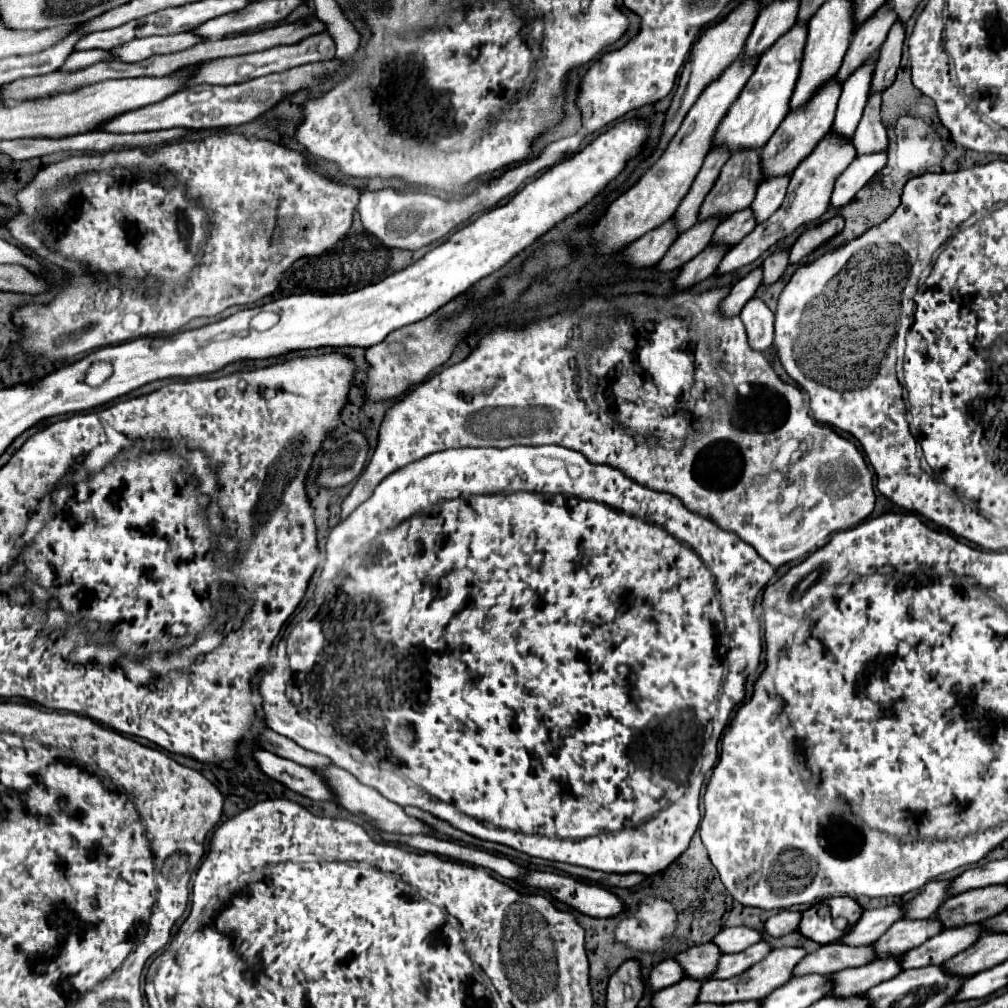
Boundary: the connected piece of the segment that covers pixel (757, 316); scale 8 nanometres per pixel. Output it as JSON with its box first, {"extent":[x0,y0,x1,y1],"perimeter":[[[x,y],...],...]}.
{"extent":[740,298,774,352],"perimeter":[[[752,298],[740,312],[742,324],[746,328],[748,334],[748,344],[752,350],[764,352],[766,348],[772,346],[772,338],[774,338],[774,314],[770,312],[770,308],[758,300]]]}

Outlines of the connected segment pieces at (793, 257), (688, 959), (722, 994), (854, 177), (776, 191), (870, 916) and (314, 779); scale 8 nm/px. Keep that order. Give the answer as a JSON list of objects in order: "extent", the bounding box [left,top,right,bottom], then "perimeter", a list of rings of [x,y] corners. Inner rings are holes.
[{"extent":[790,216,844,264],"perimeter":[[[836,216],[816,228],[810,228],[806,232],[802,232],[802,236],[796,240],[796,244],[790,250],[790,264],[800,264],[802,258],[806,258],[808,254],[812,254],[816,248],[820,248],[824,242],[828,242],[832,236],[840,234],[844,228],[844,220],[842,216]]]},{"extent":[674,942,720,980],"perimeter":[[[712,942],[692,946],[692,948],[674,956],[674,960],[684,970],[684,978],[696,978],[696,980],[710,976],[710,968],[716,968],[718,958],[720,958],[720,952]]]},{"extent":[696,948,806,1004],"perimeter":[[[774,948],[766,960],[760,960],[754,964],[754,968],[748,968],[746,972],[728,978],[728,980],[706,980],[700,988],[698,1000],[696,1002],[706,1002],[706,1004],[732,1004],[732,1002],[744,1002],[744,1000],[762,1000],[768,996],[772,990],[778,986],[786,984],[792,978],[794,966],[800,962],[800,958],[806,954],[804,948]]]},{"extent":[830,154,886,208],"perimeter":[[[868,154],[868,156],[858,156],[836,180],[830,206],[832,208],[842,208],[854,200],[856,192],[866,186],[866,182],[878,174],[886,166],[886,156],[880,154]]]},{"extent":[750,176,788,224],"perimeter":[[[778,176],[774,180],[764,180],[758,190],[756,190],[756,198],[750,204],[750,210],[754,212],[754,220],[756,224],[762,224],[764,220],[768,220],[782,204],[784,196],[786,196],[786,188],[788,188],[788,176]]]},{"extent":[842,906,902,946],"perimeter":[[[886,906],[886,908],[876,908],[876,910],[864,910],[858,924],[850,928],[848,936],[842,936],[842,944],[852,944],[852,946],[868,946],[874,940],[878,940],[890,924],[898,922],[902,918],[902,908],[900,906]]]},{"extent":[252,750,334,800],"perimeter":[[[254,750],[252,756],[262,774],[284,784],[286,788],[312,800],[334,800],[334,794],[330,794],[330,788],[326,788],[324,780],[318,774],[314,774],[314,770],[266,750]]]}]

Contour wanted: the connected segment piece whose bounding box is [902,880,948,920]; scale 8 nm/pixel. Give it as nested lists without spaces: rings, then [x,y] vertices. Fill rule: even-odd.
[[[932,880],[930,884],[926,884],[926,888],[922,888],[922,892],[918,892],[912,900],[902,904],[906,908],[904,918],[908,918],[908,920],[930,918],[942,904],[942,900],[948,898],[946,886],[948,886],[946,880]]]

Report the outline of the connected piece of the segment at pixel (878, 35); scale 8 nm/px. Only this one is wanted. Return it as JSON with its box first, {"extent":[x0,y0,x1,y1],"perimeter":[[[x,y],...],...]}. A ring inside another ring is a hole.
{"extent":[836,4,896,84],"perimeter":[[[884,4],[876,12],[876,16],[872,16],[870,20],[866,20],[854,32],[854,38],[850,42],[850,48],[848,48],[846,56],[844,56],[842,68],[836,74],[836,82],[842,84],[854,70],[858,70],[864,62],[868,62],[878,52],[878,48],[886,40],[886,34],[892,28],[894,22],[896,22],[894,12],[890,12],[890,6]]]}

